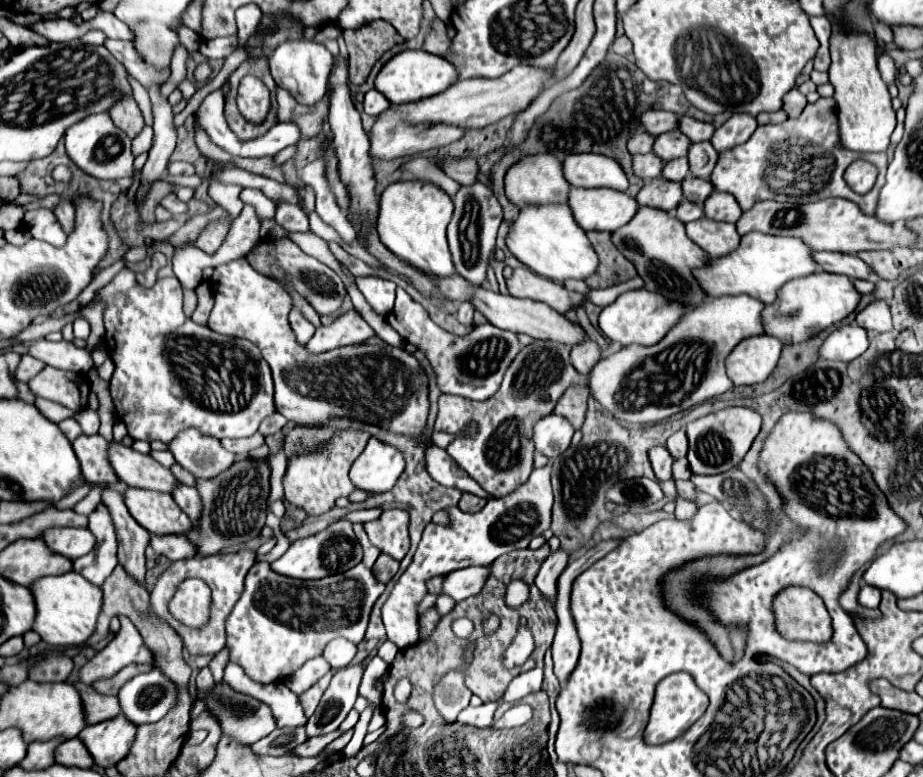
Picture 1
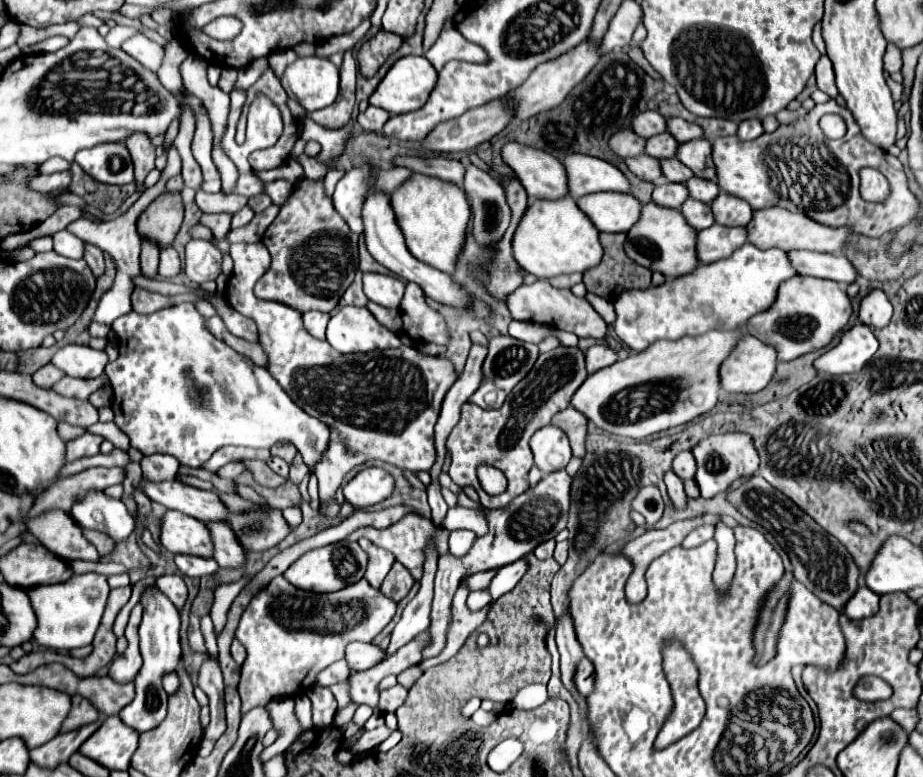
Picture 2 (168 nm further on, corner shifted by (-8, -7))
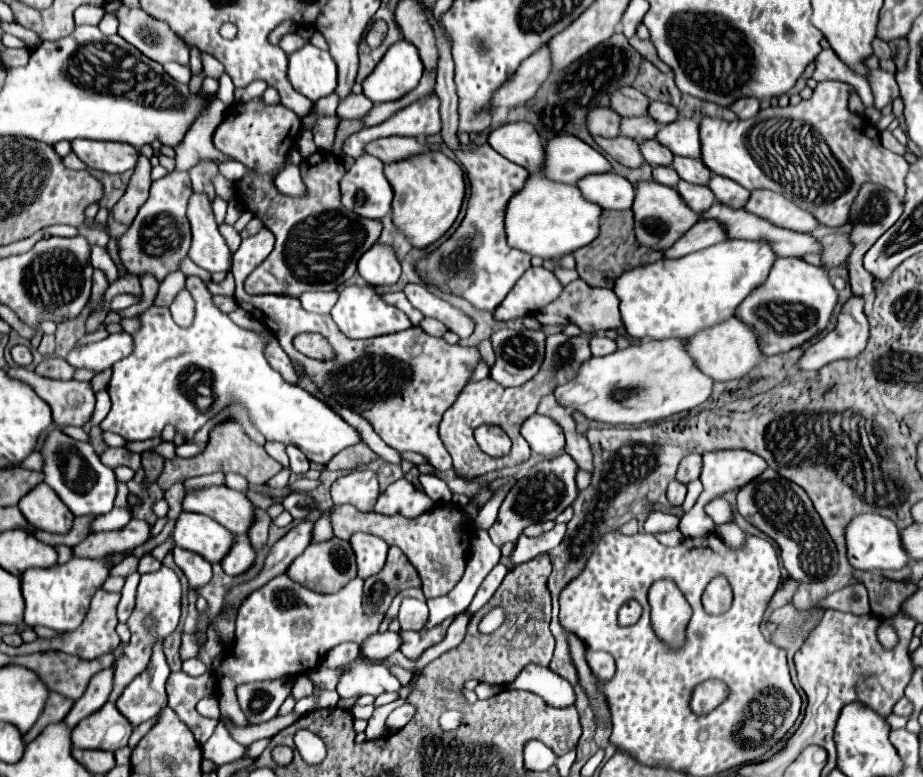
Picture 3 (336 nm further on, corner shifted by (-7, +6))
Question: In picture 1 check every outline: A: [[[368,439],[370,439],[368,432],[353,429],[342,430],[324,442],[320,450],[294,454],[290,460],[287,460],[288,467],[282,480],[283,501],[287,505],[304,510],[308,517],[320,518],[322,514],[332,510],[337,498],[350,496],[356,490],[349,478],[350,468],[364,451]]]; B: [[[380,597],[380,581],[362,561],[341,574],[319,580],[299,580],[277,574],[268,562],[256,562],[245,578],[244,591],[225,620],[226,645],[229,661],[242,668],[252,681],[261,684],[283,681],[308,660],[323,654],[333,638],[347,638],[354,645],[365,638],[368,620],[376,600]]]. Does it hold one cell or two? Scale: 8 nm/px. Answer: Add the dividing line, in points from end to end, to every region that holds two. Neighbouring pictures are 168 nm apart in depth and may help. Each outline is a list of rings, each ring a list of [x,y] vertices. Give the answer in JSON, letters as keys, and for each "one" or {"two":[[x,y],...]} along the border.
{"A":"one","B":"one"}

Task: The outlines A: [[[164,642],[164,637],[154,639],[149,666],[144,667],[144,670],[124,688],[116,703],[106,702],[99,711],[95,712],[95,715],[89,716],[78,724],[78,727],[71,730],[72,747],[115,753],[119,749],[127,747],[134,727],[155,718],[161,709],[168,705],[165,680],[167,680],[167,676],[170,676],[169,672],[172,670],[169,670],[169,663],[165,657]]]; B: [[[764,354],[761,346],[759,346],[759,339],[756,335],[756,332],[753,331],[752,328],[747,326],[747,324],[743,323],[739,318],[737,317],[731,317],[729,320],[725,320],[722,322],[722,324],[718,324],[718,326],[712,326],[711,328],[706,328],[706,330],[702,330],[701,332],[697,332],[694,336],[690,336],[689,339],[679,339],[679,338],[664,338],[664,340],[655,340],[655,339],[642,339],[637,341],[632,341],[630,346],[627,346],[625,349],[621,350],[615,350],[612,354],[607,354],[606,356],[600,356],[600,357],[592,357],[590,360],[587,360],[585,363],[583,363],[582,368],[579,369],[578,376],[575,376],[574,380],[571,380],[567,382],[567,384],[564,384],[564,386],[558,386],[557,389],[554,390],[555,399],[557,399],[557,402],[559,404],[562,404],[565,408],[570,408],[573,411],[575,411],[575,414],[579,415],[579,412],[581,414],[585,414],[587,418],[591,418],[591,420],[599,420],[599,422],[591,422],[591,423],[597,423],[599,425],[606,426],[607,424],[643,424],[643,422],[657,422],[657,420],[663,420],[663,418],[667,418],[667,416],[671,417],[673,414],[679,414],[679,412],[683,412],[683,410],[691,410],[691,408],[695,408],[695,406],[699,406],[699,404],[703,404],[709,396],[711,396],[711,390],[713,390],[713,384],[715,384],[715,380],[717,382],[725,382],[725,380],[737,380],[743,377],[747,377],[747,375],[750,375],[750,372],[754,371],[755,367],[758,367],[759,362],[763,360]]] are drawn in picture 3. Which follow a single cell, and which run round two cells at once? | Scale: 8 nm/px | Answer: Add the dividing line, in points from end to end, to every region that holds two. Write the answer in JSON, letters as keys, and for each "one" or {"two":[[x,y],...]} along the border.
{"A":{"two":[[116,703],[117,710],[133,727]]},"B":{"two":[[686,339],[687,350],[695,363],[714,380]]}}

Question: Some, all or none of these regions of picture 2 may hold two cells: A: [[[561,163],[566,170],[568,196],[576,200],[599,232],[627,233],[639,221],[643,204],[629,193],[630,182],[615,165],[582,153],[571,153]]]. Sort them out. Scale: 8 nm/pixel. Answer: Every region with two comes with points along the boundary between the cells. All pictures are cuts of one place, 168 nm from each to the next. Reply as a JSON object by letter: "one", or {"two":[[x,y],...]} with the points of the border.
{"A":{"two":[[628,192],[611,190],[589,192],[576,200]]}}

